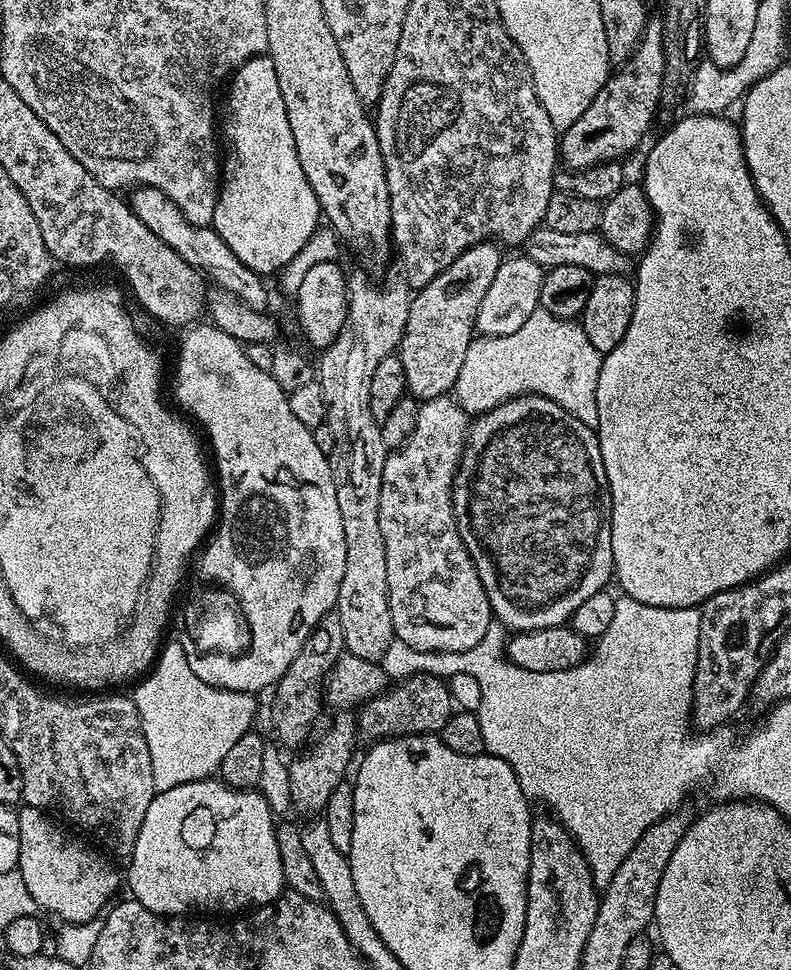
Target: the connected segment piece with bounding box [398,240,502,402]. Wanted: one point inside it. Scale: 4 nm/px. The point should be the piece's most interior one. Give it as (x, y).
(441, 318)

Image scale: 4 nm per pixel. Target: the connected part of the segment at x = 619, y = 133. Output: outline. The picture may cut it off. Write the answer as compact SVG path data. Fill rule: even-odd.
M649 18L642 30L638 46L626 63L619 65L598 90L594 102L586 106L582 118L574 126L563 129L558 140L558 156L568 170L583 170L596 164L619 161L620 156L632 152L644 140L656 107L661 107L663 94L663 70L666 58L663 52L663 19Z

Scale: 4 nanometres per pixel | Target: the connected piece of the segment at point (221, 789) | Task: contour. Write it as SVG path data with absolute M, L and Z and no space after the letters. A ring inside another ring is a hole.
M198 778L194 782L186 782L185 784L174 784L170 790L165 792L157 791L156 797L150 802L150 810L146 810L146 818L142 818L142 830L138 830L138 842L134 846L130 857L130 863L132 865L128 868L128 876L126 872L126 884L132 887L130 892L131 899L137 900L142 906L146 906L146 910L155 912L157 916L179 916L181 914L188 914L191 908L201 908L201 913L212 914L208 912L232 912L228 914L240 914L245 910L255 910L261 908L264 904L271 904L273 900L277 900L280 897L281 892L285 891L286 885L284 883L284 875L282 874L282 858L278 858L278 838L276 837L276 824L274 819L272 820L272 808L268 805L268 800L264 796L259 796L261 793L256 790L249 790L246 788L231 788L230 785L225 784L223 780L219 778Z

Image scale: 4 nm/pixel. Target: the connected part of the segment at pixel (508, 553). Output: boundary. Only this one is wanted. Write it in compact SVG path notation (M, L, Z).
M529 394L518 396L515 400L502 402L489 412L477 415L471 421L464 453L460 456L460 465L456 467L456 477L452 483L452 509L458 526L458 534L482 578L482 590L490 598L493 617L505 624L505 629L513 633L529 632L539 628L558 628L571 621L574 610L591 598L593 594L605 591L614 576L612 567L612 495L608 489L606 466L602 462L600 440L589 425L576 420L558 402L547 400L545 396Z

